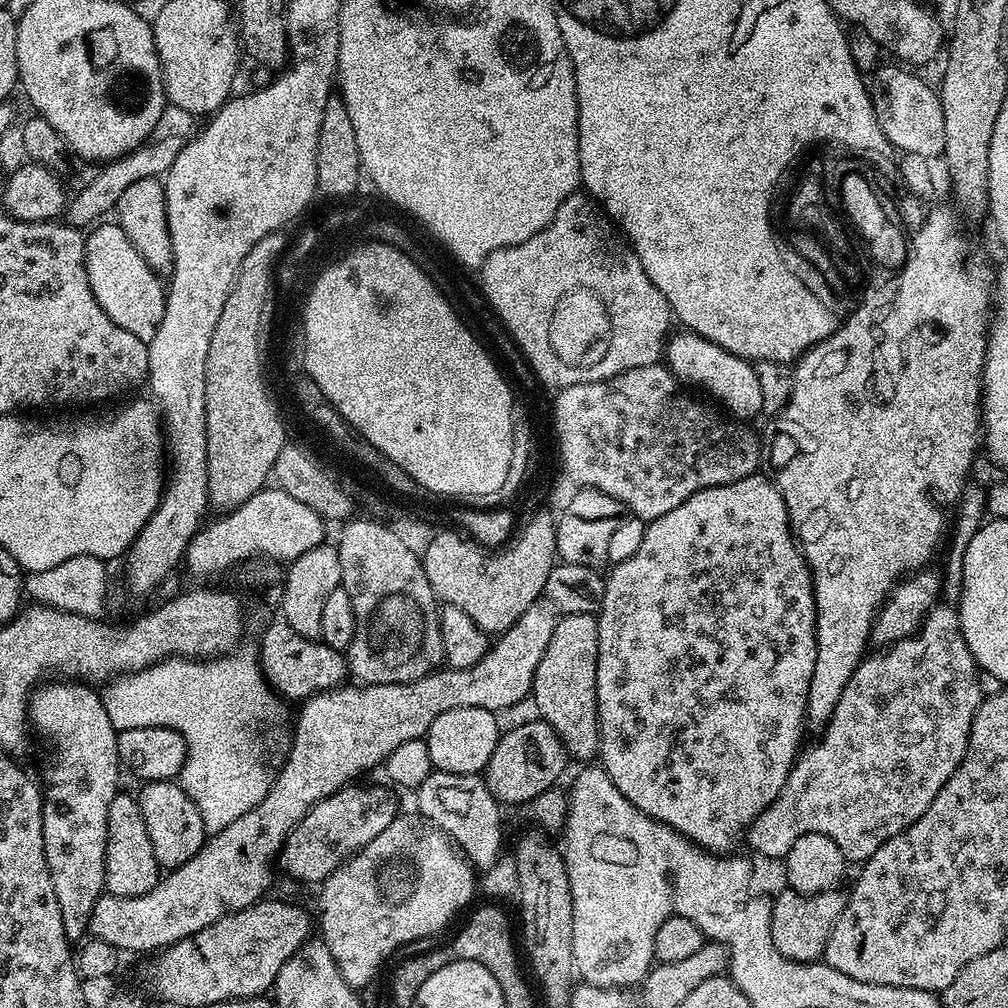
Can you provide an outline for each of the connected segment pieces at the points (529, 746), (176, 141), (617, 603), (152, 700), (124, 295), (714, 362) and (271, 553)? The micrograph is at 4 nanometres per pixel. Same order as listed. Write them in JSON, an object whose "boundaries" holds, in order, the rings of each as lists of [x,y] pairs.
{"boundaries":[[[[533,718],[525,724],[514,725],[509,732],[508,729],[501,731],[500,741],[494,746],[494,754],[490,754],[482,779],[497,804],[526,806],[544,791],[557,787],[556,779],[563,774],[567,764],[570,764],[570,757],[558,734],[545,720]]],[[[168,136],[165,140],[155,140],[145,142],[135,148],[133,152],[127,152],[124,156],[105,163],[97,171],[94,182],[90,182],[90,186],[79,189],[65,204],[63,223],[69,224],[72,228],[87,229],[89,226],[95,225],[101,218],[107,217],[104,216],[107,212],[109,215],[115,209],[118,198],[122,198],[122,194],[133,182],[142,182],[142,178],[151,176],[160,178],[168,173],[170,166],[174,166],[174,158],[178,158],[178,154],[184,149],[185,137]]],[[[763,474],[747,476],[738,482],[730,482],[726,486],[714,486],[706,490],[698,490],[698,494],[686,498],[686,502],[682,502],[682,506],[674,506],[674,510],[670,510],[670,514],[662,514],[662,518],[651,521],[645,528],[648,529],[645,530],[640,545],[612,573],[607,573],[604,601],[598,613],[600,622],[598,626],[598,682],[596,683],[598,722],[600,723],[598,760],[606,770],[606,774],[614,782],[614,786],[618,786],[618,790],[622,790],[624,797],[638,810],[642,810],[650,818],[670,826],[674,831],[681,832],[686,839],[697,844],[699,848],[706,849],[707,852],[728,854],[735,849],[732,847],[739,840],[741,843],[742,837],[752,820],[758,818],[758,814],[762,810],[766,810],[766,806],[770,806],[770,802],[774,802],[774,798],[778,798],[778,794],[782,790],[782,786],[786,782],[792,765],[795,764],[796,757],[802,748],[802,743],[800,744],[800,727],[805,727],[806,724],[806,702],[808,701],[810,678],[814,674],[814,658],[816,657],[816,599],[812,593],[812,571],[809,570],[808,564],[804,560],[804,554],[800,550],[800,545],[796,543],[796,538],[792,534],[792,526],[788,522],[786,502],[782,498],[779,488],[771,479],[768,481]]],[[[240,651],[215,658],[160,660],[141,672],[126,672],[123,676],[115,677],[102,692],[106,714],[110,714],[110,722],[121,733],[131,728],[169,728],[182,734],[186,742],[186,762],[180,771],[178,783],[190,802],[198,806],[204,831],[208,834],[230,826],[234,818],[242,818],[242,814],[254,810],[254,806],[266,798],[270,772],[268,776],[268,764],[264,761],[264,752],[256,735],[267,728],[278,727],[284,720],[285,701],[265,678],[259,655],[255,651]]],[[[108,222],[97,223],[87,233],[84,242],[84,265],[86,274],[90,278],[90,290],[94,290],[94,298],[98,298],[98,306],[106,310],[108,317],[118,327],[122,330],[130,330],[134,338],[147,342],[154,338],[162,322],[166,295],[165,281],[154,269],[146,266],[142,254],[134,250],[130,238],[126,238],[119,223],[104,223]]],[[[680,330],[680,333],[674,336],[666,344],[666,367],[676,375],[677,380],[685,385],[697,384],[698,387],[705,388],[713,396],[711,399],[721,400],[725,404],[723,407],[733,417],[748,418],[744,416],[757,415],[761,411],[760,386],[758,386],[758,379],[749,361],[730,354],[722,346],[702,338],[694,331]]],[[[275,486],[261,488],[258,494],[242,502],[242,506],[215,518],[213,524],[205,523],[188,544],[186,568],[188,564],[192,576],[216,576],[243,560],[248,562],[256,557],[272,562],[291,562],[326,540],[326,521],[314,514],[310,506],[298,502],[298,498],[290,498],[290,494]]]]}

